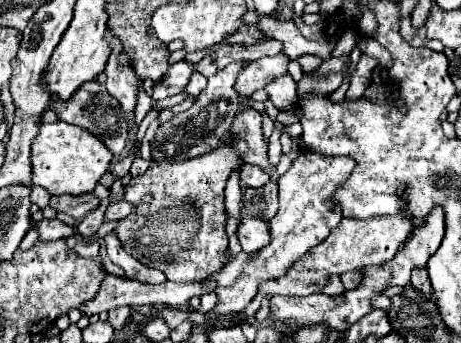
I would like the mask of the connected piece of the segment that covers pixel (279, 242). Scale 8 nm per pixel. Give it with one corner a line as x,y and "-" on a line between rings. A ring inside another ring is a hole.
311,151
301,153
293,161
291,169
285,175
281,175
277,181
279,211
269,221
271,243
257,253
257,259
253,259
253,263
249,263
249,267
245,267
245,271
241,273
241,279
237,279
235,287
223,287
221,291
215,291
219,301
217,301
215,309
209,311
209,319
219,319
221,315
231,317
231,315
239,313
241,309
245,309
249,305
249,301
255,297
261,281
277,279
277,277
285,275
285,271
293,263
297,263
297,259
301,259
311,247
321,243
321,239
325,239
333,227
337,227
337,223
341,221
343,215
341,215
341,205
337,205
333,199
335,199
337,189
349,179
353,169
355,169
355,165
353,165
351,157
331,157
331,155
311,153

